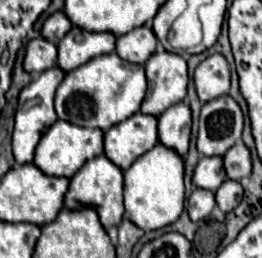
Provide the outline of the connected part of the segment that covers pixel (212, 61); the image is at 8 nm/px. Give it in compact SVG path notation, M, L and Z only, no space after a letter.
M212 54L194 70L194 84L200 102L214 100L230 88L230 66L222 54Z

